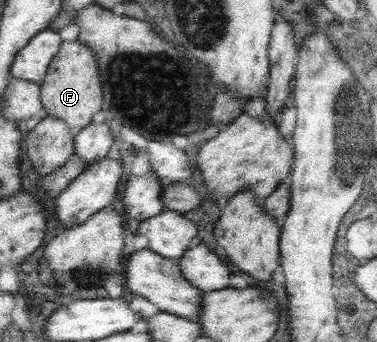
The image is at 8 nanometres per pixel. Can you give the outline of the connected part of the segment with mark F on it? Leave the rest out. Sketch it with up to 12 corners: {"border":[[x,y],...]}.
{"border":[[61,41],[39,83],[74,138],[102,105],[94,54]]}

